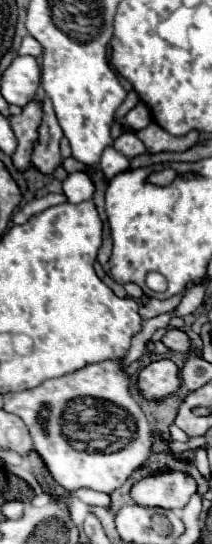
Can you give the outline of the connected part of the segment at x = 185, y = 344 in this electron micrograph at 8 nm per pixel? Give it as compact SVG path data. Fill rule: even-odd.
M167 330L167 334L163 336L163 344L175 352L191 352L193 350L193 344L191 344L191 338L187 336L187 332L183 330Z

